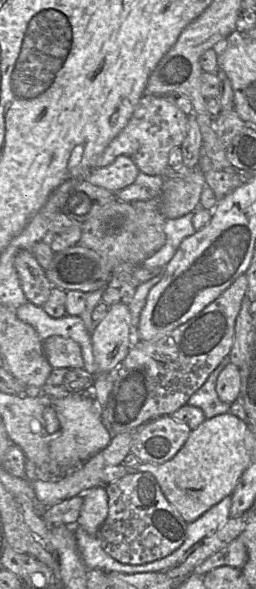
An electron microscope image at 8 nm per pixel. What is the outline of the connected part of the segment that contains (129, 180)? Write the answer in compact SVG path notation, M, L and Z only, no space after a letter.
M120 155L110 165L92 169L85 179L96 186L117 192L133 184L139 172L131 158Z

